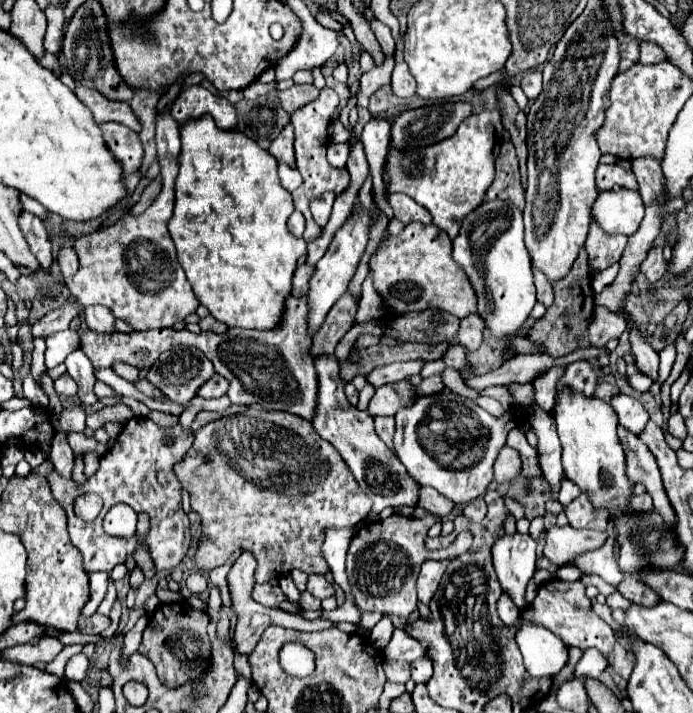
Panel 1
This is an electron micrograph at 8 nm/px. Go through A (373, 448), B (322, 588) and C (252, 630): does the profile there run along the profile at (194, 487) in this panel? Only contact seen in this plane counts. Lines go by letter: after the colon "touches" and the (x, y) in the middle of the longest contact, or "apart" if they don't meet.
A: touches (345, 464)
B: touches (317, 572)
C: touches (255, 560)

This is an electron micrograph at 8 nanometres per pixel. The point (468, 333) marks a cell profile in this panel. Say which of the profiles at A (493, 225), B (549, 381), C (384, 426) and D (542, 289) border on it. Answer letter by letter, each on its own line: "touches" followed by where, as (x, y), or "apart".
A: touches (482, 319)
B: apart
C: apart
D: apart

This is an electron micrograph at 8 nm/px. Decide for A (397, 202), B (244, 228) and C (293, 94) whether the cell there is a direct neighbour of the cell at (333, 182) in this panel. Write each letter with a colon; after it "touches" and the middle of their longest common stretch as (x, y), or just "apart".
A: apart
B: touches (292, 201)
C: touches (306, 104)

